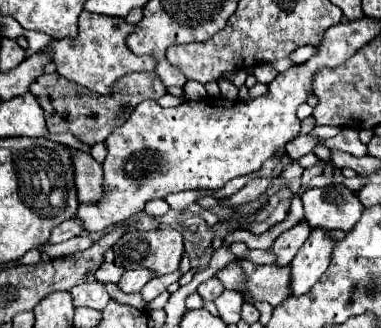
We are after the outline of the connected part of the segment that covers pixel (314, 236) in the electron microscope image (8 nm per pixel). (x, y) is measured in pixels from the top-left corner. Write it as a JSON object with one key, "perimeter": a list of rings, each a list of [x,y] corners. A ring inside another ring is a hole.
{"perimeter":[[[322,227],[312,229],[310,237],[298,249],[294,261],[292,261],[292,295],[300,297],[312,289],[312,285],[322,277],[322,273],[328,269],[332,261],[336,239],[332,237],[332,231],[326,231]]]}

